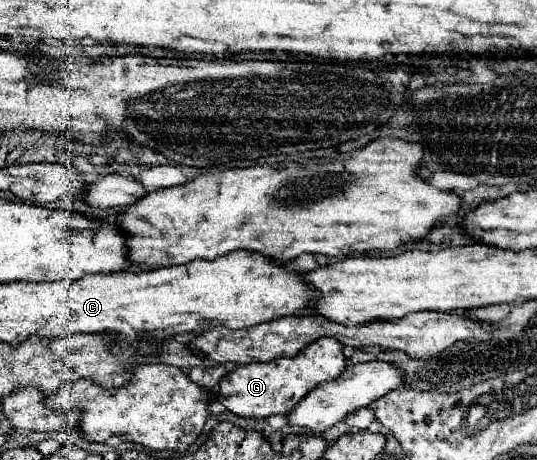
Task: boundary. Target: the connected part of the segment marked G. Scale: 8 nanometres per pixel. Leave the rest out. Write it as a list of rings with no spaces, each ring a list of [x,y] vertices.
[[[320,337],[318,341],[306,345],[296,357],[282,357],[270,363],[250,363],[240,365],[226,373],[220,381],[216,399],[234,415],[264,419],[276,413],[290,413],[296,403],[316,385],[336,379],[346,367],[346,357],[342,345],[332,337]]]

